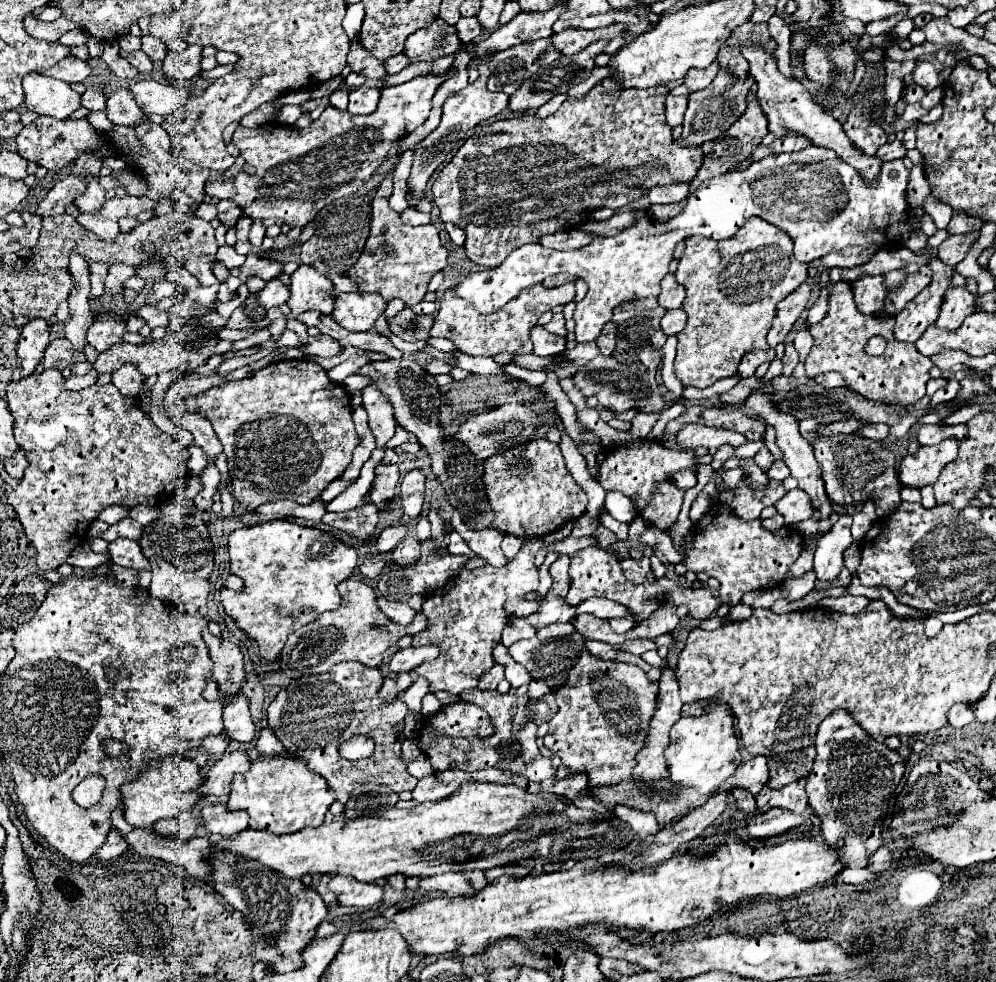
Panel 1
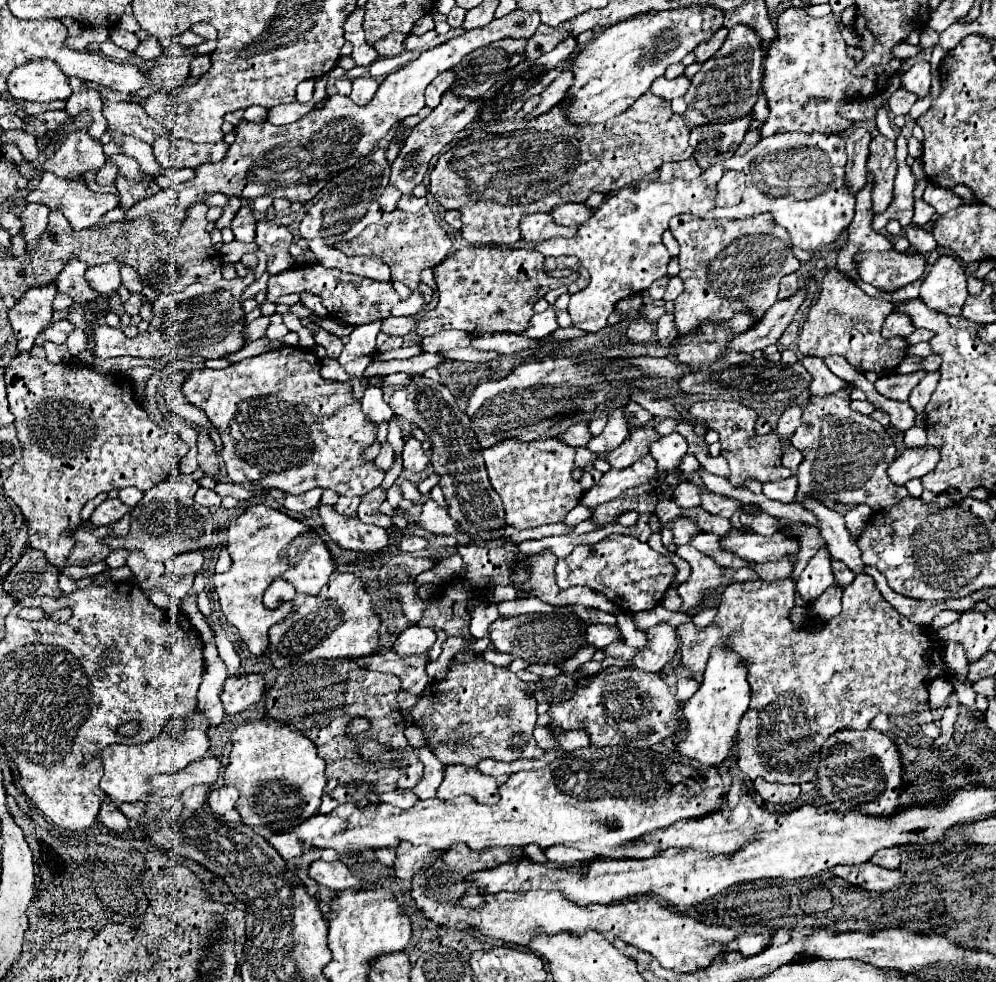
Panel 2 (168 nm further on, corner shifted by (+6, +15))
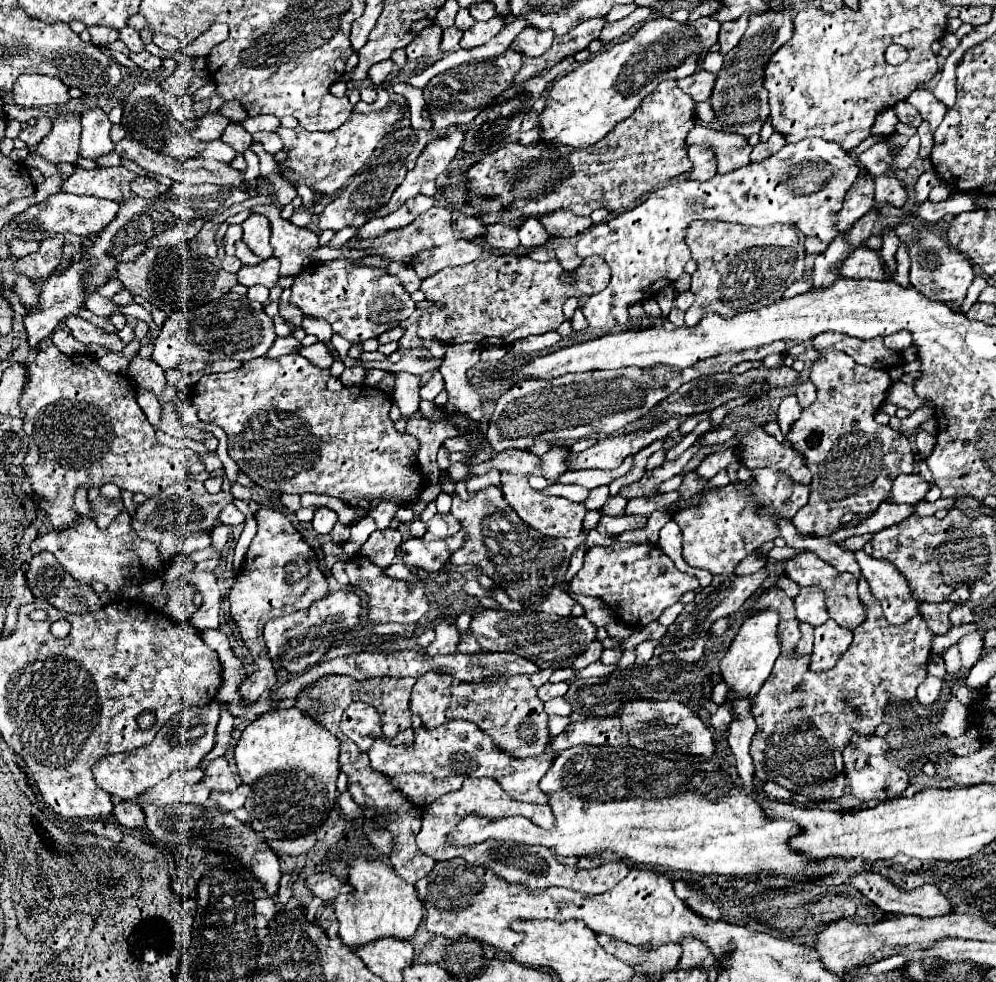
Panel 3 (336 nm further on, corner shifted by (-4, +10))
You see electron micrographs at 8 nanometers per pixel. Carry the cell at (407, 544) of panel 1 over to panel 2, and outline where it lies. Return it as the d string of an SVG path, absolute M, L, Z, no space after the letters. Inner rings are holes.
M403 536L399 540L399 550L403 550L403 552L417 552L417 550L423 550L423 548L427 548L427 540L425 538Z

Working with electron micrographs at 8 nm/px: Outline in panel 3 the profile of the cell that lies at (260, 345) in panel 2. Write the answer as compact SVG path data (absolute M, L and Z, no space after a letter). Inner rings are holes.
M293 335L283 337L283 339L277 337L275 343L273 343L273 347L269 349L267 357L281 357L281 355L287 355L287 353L297 353L299 349L301 349L301 343Z

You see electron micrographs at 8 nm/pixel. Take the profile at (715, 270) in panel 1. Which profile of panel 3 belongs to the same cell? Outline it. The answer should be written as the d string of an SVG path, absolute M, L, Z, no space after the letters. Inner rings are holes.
M693 221L685 233L685 243L691 249L691 257L697 261L697 271L691 279L691 291L695 303L685 311L685 325L693 327L701 321L705 313L717 313L721 317L733 317L737 313L761 309L769 303L781 301L785 289L799 281L805 273L805 235L791 225L771 225L771 227L749 227L721 221Z

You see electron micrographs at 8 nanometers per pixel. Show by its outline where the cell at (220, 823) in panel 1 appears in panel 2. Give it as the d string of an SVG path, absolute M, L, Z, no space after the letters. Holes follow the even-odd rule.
M233 786L215 788L215 790L209 792L207 802L209 802L209 806L215 814L225 814L225 812L233 810L233 806L237 802L237 790Z

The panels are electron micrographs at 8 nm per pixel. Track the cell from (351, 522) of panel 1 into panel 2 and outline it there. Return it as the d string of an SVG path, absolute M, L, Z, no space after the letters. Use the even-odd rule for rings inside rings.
M319 506L323 528L335 544L345 550L369 550L379 552L389 546L389 534L383 528L359 522L359 518L339 516L333 506Z

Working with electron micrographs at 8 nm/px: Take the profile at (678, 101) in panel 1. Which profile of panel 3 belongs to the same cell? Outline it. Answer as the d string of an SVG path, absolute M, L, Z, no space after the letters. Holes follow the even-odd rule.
M697 71L679 81L679 87L693 99L693 101L707 101L715 85L715 75L707 71Z

